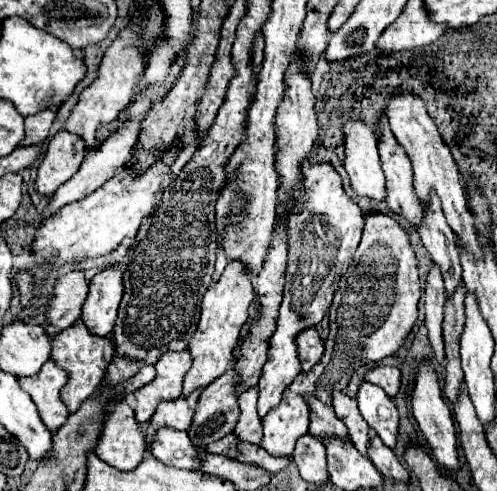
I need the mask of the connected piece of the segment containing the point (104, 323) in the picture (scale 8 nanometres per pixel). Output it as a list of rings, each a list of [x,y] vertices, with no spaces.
[[[110,267],[90,281],[88,299],[82,307],[82,321],[96,337],[106,337],[116,325],[118,305],[124,293],[122,273],[124,267]]]

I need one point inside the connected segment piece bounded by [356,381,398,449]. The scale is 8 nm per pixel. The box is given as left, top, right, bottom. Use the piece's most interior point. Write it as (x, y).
(377, 408)

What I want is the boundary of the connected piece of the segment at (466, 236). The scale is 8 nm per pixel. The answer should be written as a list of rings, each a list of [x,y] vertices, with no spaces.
[[[414,93],[392,95],[392,99],[386,107],[386,115],[390,119],[390,127],[392,127],[394,137],[398,139],[400,147],[406,151],[406,155],[412,161],[414,189],[416,189],[418,199],[424,205],[428,205],[432,195],[438,195],[438,199],[442,203],[444,217],[446,217],[448,225],[452,227],[452,231],[458,235],[460,247],[468,249],[468,253],[472,253],[474,257],[480,257],[480,247],[476,247],[476,231],[472,229],[472,213],[468,213],[468,203],[464,197],[464,185],[462,185],[458,167],[456,167],[448,147],[444,145],[434,121],[428,117],[422,99],[416,97]]]

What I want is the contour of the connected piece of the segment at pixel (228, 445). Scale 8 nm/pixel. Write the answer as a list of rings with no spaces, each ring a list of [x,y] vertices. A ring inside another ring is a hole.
[[[228,433],[228,435],[224,435],[220,441],[216,441],[216,443],[208,445],[208,447],[206,447],[206,451],[208,451],[208,453],[220,453],[220,455],[236,457],[238,443],[240,443],[240,439],[238,439],[234,433]]]

